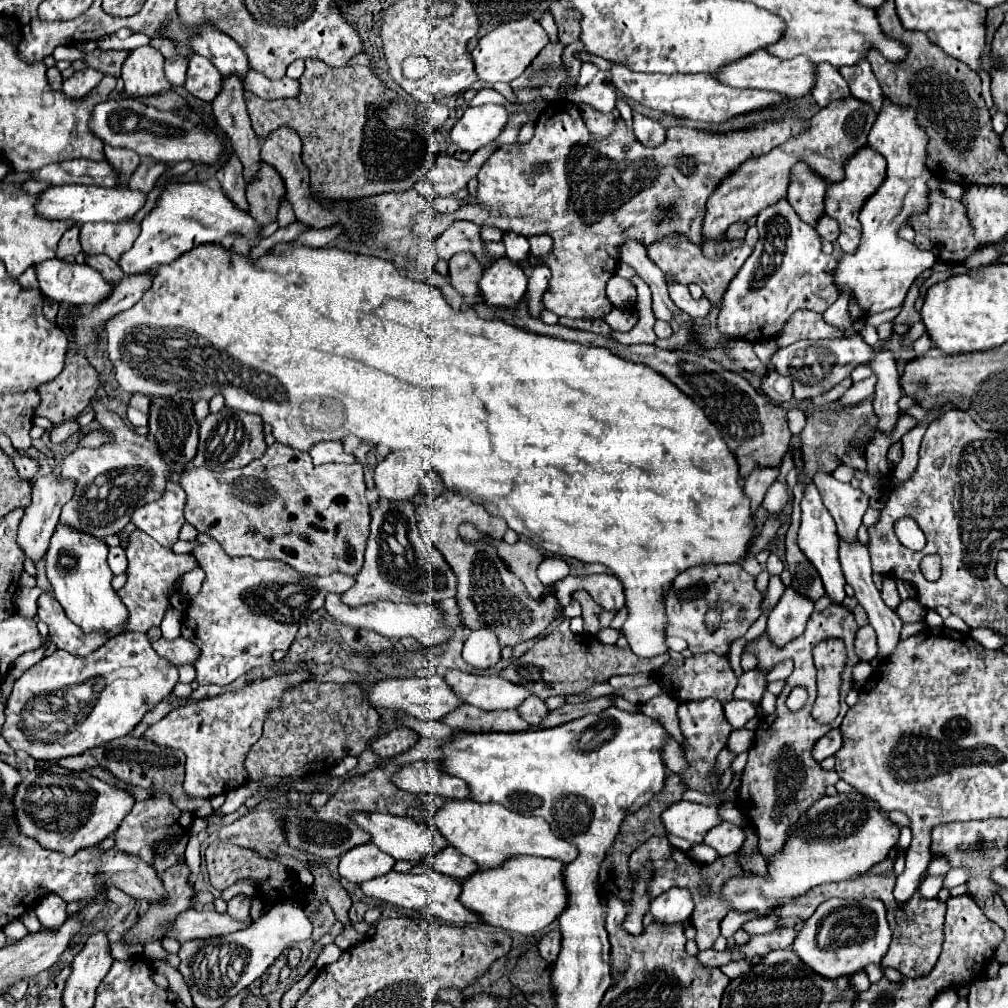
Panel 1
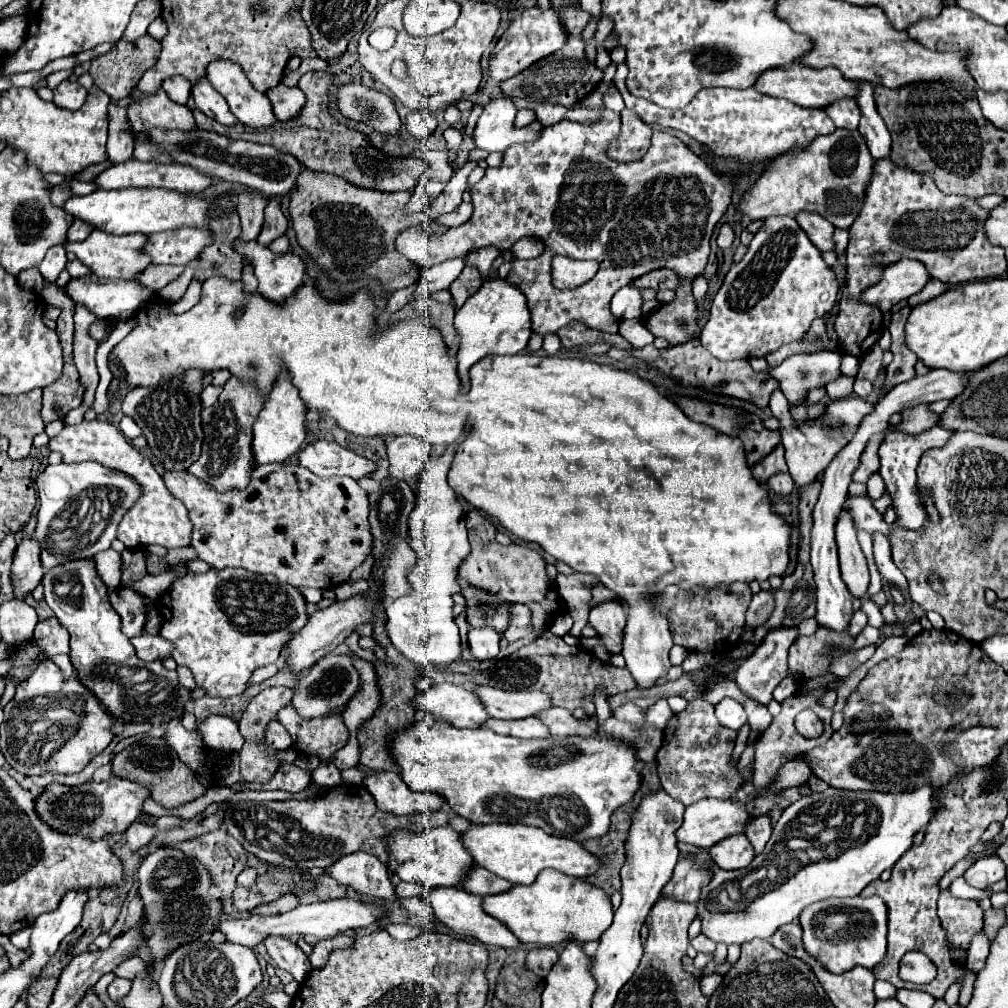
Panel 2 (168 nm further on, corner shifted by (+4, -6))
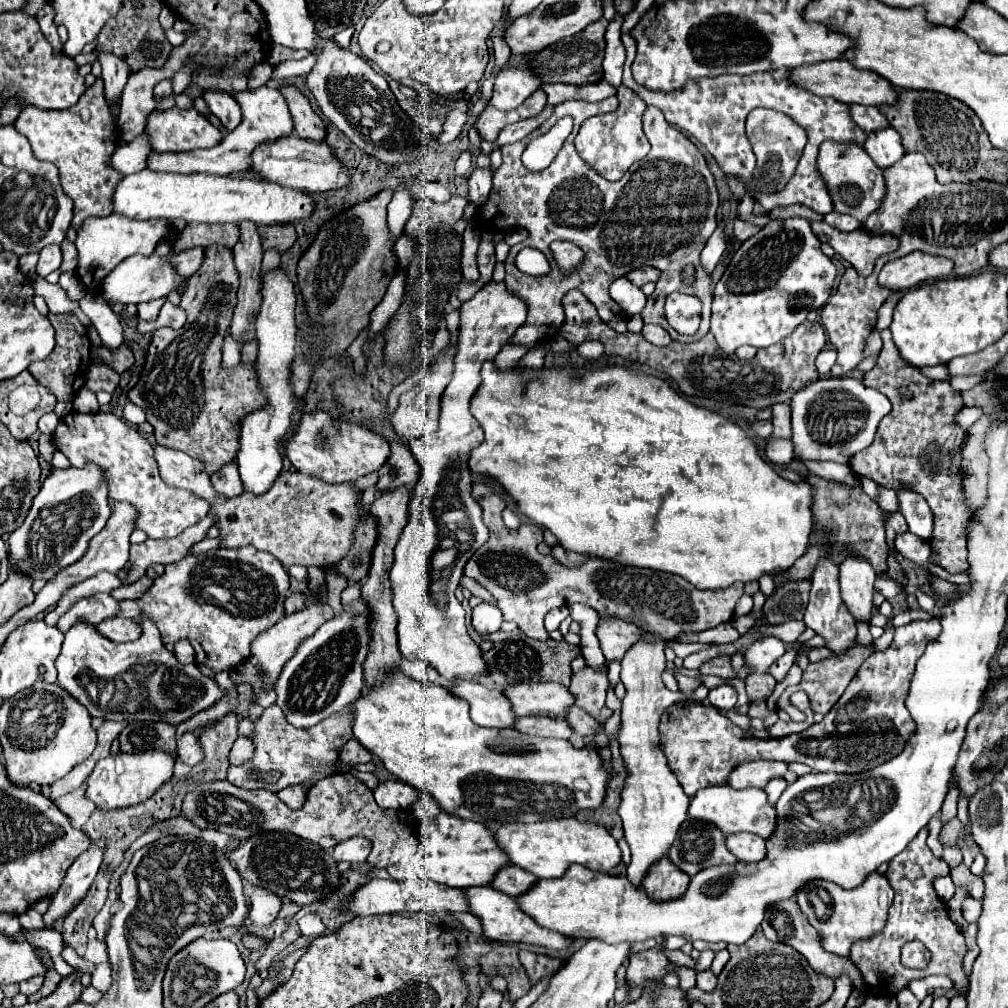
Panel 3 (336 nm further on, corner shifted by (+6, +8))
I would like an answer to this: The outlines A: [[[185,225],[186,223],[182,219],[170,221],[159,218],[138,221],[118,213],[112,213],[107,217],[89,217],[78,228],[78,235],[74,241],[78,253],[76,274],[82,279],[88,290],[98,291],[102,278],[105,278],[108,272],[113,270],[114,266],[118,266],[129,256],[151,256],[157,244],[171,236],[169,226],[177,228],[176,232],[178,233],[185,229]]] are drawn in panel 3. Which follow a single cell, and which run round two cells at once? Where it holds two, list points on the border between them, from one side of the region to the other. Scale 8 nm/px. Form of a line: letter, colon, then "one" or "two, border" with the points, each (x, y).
A: one

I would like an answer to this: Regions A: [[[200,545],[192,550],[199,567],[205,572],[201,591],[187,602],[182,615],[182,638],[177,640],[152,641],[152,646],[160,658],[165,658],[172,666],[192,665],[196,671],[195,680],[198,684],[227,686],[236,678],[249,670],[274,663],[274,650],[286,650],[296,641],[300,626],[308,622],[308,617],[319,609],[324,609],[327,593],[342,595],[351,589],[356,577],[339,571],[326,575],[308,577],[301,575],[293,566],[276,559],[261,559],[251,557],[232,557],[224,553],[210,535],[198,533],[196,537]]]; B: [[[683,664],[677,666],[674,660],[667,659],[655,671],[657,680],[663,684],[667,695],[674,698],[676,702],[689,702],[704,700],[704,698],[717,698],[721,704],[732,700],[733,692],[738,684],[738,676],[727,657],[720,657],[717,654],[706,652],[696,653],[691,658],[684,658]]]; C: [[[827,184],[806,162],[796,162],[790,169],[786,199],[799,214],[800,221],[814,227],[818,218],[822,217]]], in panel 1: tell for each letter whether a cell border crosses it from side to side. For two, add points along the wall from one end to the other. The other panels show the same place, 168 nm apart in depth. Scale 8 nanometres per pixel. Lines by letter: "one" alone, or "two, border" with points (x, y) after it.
A: two, border (182, 637), (186, 637), (199, 648), (199, 655), (192, 664)
B: one
C: one

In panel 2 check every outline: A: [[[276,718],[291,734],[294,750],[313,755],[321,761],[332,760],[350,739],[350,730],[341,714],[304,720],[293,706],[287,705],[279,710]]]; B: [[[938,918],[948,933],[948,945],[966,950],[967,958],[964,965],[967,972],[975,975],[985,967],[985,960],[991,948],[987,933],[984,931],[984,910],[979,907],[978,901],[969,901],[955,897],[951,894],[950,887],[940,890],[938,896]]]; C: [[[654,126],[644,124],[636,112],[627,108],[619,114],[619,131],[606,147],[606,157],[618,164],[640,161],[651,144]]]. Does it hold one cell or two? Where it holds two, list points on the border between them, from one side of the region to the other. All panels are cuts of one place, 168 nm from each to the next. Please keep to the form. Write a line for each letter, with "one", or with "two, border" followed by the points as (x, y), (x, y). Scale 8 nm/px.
A: one
B: two, border (983, 929), (980, 929), (970, 939), (966, 951)
C: one

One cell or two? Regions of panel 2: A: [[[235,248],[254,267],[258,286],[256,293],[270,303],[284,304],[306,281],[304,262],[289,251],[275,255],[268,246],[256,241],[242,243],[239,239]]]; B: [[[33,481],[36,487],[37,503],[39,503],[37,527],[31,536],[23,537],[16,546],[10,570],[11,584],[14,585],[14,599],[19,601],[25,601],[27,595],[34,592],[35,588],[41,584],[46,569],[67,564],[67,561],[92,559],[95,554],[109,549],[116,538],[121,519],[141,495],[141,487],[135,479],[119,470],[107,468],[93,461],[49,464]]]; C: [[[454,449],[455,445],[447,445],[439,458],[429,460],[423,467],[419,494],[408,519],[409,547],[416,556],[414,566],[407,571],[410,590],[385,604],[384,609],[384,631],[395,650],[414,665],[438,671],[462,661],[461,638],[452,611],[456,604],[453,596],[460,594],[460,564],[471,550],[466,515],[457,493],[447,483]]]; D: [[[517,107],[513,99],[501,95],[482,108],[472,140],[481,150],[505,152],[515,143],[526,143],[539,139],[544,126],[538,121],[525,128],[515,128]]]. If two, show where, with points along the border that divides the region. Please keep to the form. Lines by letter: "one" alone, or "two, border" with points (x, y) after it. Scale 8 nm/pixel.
A: one
B: two, border (30, 537), (38, 545), (38, 557), (44, 570)
C: one
D: one

